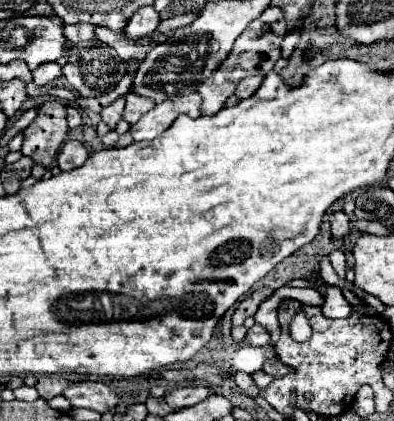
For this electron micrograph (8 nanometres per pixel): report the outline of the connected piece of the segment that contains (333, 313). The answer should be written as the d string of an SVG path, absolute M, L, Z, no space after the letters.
M312 277L314 285L320 289L320 293L324 295L326 303L324 303L324 313L326 317L332 317L332 319L340 319L340 317L348 317L354 309L352 305L346 301L346 297L342 295L342 289L334 287L334 285L324 285L320 277Z

